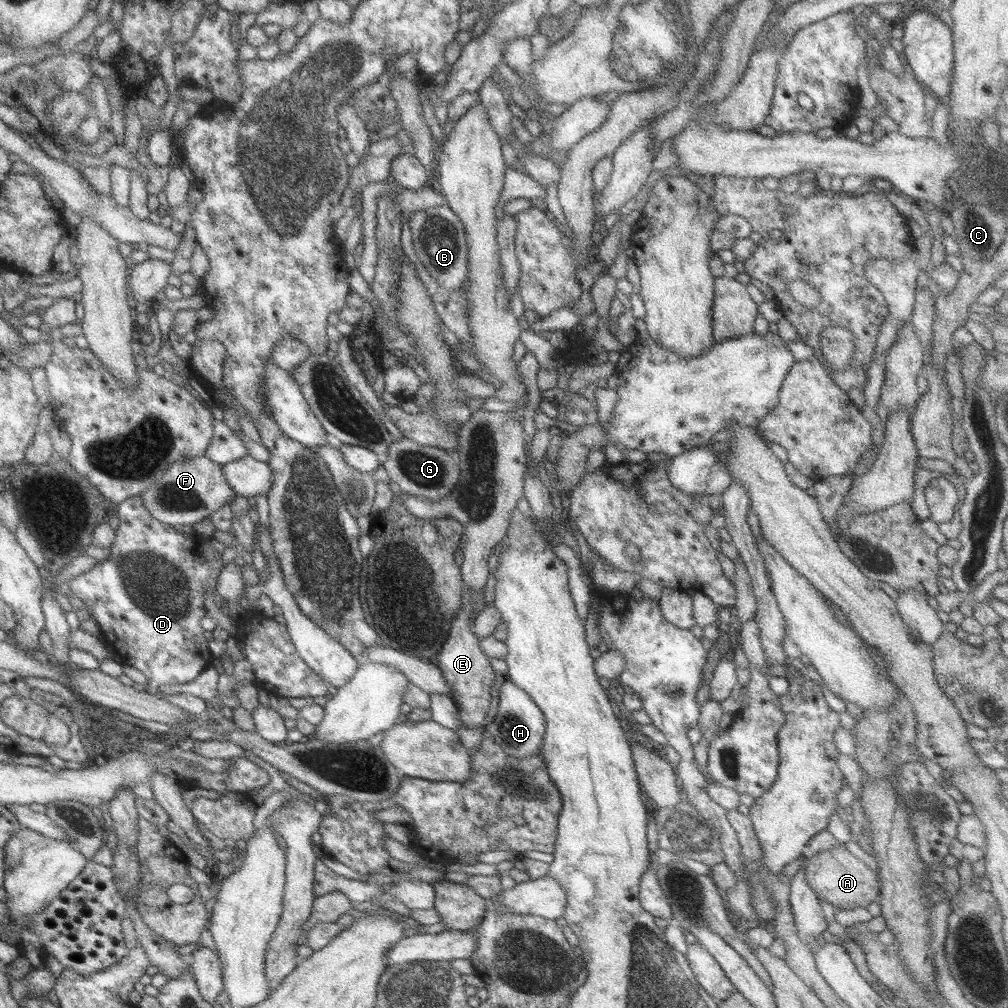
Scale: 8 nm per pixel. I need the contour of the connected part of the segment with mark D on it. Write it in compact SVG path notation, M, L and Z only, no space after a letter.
M137 498L123 500L116 510L119 522L114 530L114 539L108 546L107 558L69 580L69 590L93 616L92 620L95 620L108 648L114 648L127 666L139 670L145 677L147 688L144 692L161 699L159 686L190 682L213 659L207 650L199 620L206 615L203 605L205 591L211 594L213 602L219 607L225 604L225 600L215 592L215 579L224 565L221 554L209 544L209 538L198 541L193 533L177 532L173 527L151 518Z

